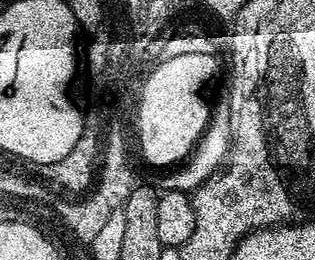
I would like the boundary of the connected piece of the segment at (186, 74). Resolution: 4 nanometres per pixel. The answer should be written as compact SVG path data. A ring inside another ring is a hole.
M198 48L190 49L186 55L173 56L165 65L152 74L152 82L146 84L144 110L140 110L140 125L134 128L135 137L144 134L144 145L138 148L139 153L152 166L172 168L183 163L194 150L204 130L208 127L210 103L204 99L204 89L208 81L216 74L216 58L212 54L203 54Z

